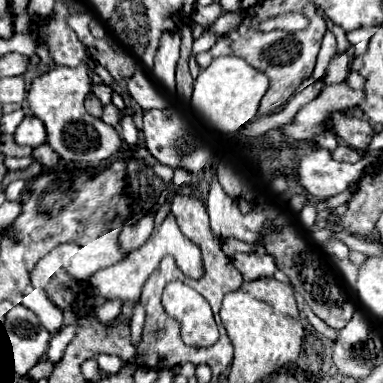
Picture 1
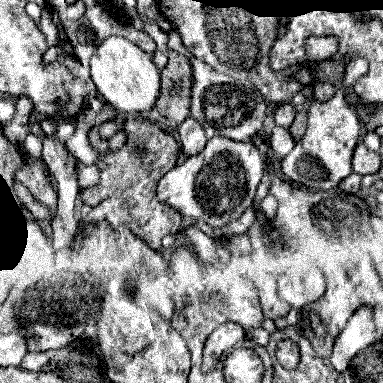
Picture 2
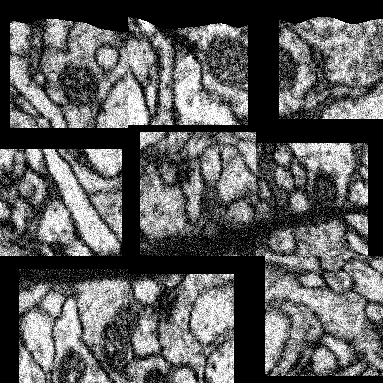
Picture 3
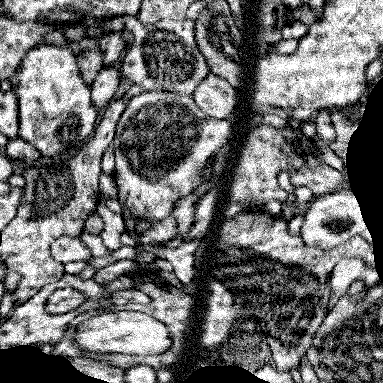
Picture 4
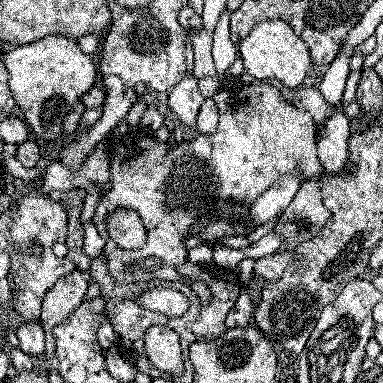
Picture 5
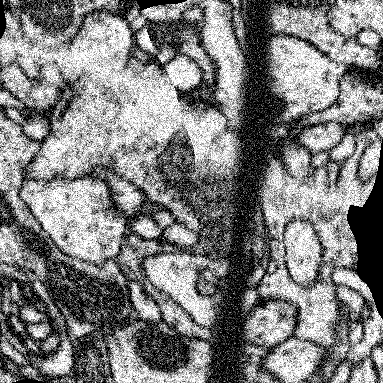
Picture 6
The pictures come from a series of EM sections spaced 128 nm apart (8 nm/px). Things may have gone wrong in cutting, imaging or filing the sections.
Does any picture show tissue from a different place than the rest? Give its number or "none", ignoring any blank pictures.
none

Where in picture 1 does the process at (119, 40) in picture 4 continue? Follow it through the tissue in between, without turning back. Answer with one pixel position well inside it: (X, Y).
(103, 93)

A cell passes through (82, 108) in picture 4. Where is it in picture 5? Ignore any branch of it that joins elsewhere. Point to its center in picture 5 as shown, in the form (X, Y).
(47, 78)

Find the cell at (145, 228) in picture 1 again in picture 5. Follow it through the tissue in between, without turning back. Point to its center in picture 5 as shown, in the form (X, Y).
(63, 300)

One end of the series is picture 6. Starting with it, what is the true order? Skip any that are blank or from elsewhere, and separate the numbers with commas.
6, 5, 3, 1, 2, 4

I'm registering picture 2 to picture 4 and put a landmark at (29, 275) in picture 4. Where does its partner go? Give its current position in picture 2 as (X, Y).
(326, 329)

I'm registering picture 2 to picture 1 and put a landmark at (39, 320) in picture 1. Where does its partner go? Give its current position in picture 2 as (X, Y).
(353, 360)

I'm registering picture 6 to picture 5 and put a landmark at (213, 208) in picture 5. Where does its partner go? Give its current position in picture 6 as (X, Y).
(173, 180)

